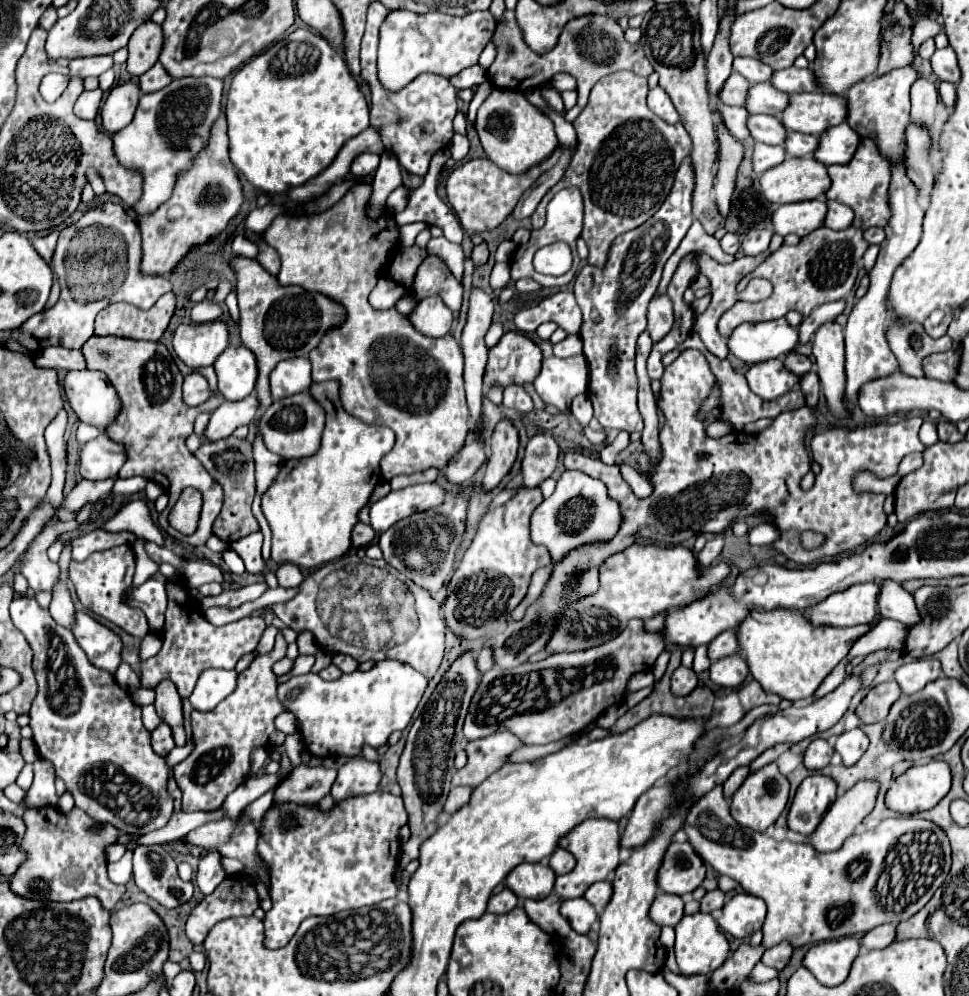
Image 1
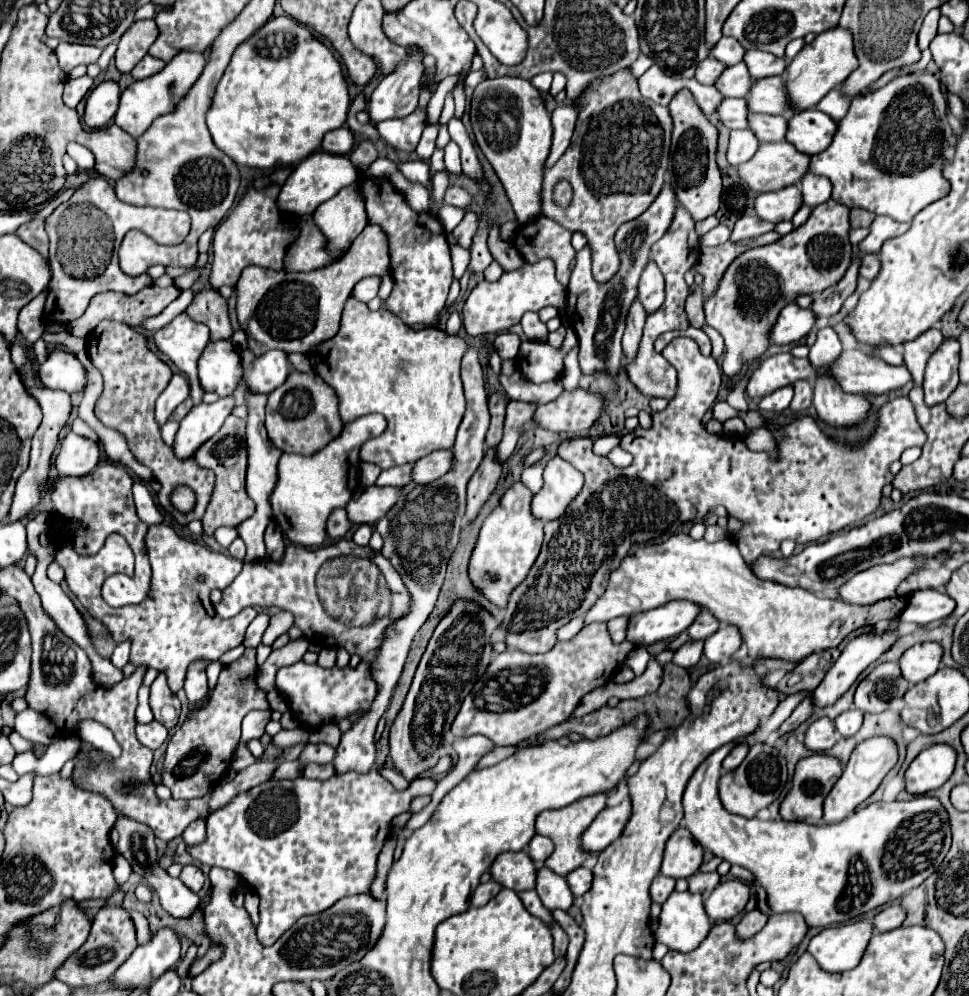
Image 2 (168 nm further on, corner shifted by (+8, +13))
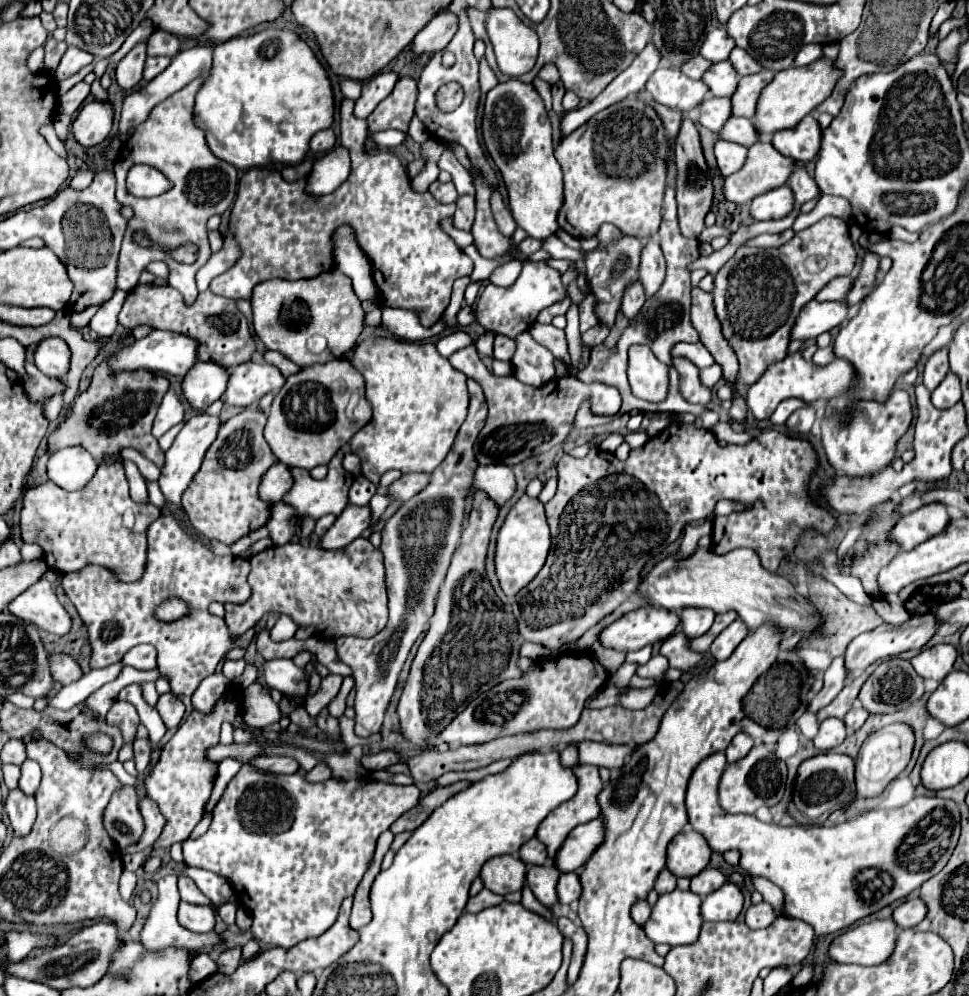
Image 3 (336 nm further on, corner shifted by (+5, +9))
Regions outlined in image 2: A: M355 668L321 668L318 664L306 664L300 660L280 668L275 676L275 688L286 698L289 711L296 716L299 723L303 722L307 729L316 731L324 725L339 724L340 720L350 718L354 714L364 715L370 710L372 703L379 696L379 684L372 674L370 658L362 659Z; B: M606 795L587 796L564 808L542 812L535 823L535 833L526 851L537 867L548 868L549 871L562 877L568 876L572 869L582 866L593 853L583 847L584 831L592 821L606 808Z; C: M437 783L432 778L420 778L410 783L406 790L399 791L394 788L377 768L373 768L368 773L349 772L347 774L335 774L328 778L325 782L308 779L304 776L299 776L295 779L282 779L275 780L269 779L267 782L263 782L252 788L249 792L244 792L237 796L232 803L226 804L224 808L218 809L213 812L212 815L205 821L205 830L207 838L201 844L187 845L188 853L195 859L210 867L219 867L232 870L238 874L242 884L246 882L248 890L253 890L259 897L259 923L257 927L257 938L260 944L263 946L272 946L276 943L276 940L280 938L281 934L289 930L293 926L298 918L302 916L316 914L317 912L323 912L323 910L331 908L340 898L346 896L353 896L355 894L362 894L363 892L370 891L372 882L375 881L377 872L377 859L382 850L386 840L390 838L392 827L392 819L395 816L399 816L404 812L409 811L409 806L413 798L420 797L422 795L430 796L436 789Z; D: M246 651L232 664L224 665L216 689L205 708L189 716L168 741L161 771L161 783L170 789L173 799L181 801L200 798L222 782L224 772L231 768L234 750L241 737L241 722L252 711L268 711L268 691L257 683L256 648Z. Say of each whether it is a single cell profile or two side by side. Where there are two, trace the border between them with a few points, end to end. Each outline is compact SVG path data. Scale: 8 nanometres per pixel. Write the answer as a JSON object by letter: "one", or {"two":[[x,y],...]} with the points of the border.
{"A":"one","B":{"two":[[536,834],[539,833],[546,836],[553,844],[553,849],[543,862],[543,866]]},"C":"one","D":"one"}

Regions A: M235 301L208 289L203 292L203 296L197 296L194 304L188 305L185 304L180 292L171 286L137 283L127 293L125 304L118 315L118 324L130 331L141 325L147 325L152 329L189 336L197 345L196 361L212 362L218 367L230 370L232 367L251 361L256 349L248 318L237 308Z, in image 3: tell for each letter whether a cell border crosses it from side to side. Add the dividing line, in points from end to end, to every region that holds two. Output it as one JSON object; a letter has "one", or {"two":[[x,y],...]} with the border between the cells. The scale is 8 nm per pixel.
{"A":"one"}

